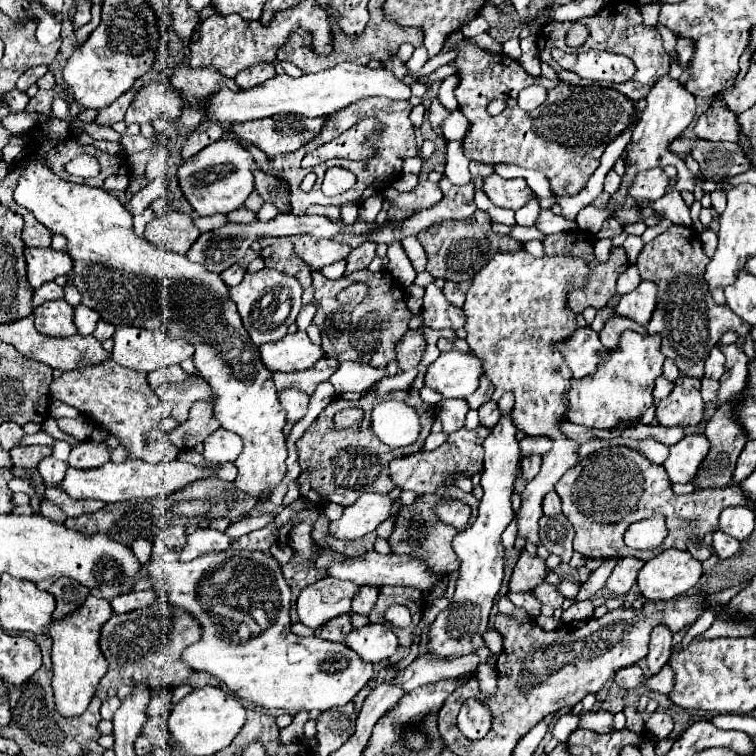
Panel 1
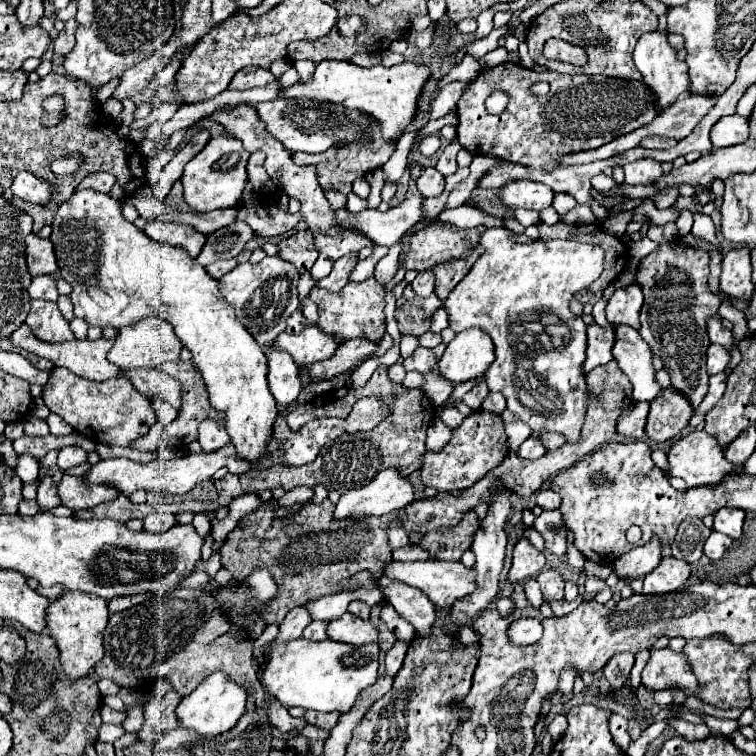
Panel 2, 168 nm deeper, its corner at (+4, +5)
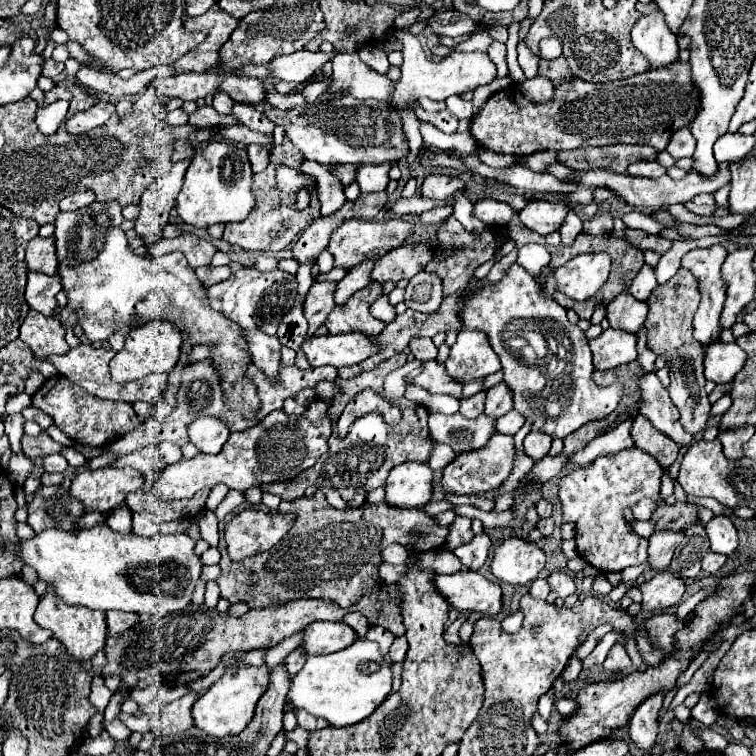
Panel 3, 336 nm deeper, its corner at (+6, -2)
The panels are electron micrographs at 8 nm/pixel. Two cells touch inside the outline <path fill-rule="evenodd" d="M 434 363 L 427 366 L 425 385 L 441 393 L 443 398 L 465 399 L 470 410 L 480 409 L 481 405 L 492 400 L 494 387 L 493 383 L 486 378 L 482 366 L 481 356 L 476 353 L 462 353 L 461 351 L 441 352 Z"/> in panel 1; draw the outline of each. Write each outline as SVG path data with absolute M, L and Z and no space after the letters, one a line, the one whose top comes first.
M457 350L441 352L439 356L427 366L425 385L443 398L465 399L474 393L485 375L481 356Z
M482 375L480 378L479 387L476 391L465 398L465 403L468 403L470 410L480 409L481 405L492 400L494 393L493 383L486 378L486 375Z

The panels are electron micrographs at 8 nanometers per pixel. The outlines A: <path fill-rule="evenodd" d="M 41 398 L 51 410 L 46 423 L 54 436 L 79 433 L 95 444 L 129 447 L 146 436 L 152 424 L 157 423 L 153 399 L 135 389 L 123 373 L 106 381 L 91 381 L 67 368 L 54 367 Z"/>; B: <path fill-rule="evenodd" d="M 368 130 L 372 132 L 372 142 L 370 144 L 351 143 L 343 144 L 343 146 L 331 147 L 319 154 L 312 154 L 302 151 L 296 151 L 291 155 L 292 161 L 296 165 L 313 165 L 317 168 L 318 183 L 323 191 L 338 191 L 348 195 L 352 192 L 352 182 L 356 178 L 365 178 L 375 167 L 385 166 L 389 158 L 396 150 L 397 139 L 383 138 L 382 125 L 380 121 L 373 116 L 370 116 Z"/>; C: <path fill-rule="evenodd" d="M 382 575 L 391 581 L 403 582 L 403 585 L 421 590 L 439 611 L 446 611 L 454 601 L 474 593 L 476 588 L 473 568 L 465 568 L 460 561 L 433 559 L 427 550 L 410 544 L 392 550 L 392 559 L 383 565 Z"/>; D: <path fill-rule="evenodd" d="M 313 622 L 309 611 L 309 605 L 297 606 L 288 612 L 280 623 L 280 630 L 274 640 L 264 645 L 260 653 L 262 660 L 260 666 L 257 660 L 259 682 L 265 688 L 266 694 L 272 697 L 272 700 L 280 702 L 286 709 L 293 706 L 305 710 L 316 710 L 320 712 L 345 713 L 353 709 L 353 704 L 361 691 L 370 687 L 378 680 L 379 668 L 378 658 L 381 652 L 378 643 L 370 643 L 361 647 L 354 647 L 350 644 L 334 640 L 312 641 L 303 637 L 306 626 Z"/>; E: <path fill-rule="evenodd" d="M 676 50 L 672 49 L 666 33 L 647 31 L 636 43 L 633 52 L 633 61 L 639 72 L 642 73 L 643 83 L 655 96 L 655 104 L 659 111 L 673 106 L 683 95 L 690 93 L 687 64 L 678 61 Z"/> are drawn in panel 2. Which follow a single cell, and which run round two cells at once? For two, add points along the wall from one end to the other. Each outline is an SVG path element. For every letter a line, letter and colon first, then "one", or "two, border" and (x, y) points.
A: two, border (51, 411), (58, 413), (75, 432)
B: one
C: two, border (430, 557), (410, 561), (392, 559)
D: two, border (302, 637), (295, 637), (282, 642), (274, 639)
E: one

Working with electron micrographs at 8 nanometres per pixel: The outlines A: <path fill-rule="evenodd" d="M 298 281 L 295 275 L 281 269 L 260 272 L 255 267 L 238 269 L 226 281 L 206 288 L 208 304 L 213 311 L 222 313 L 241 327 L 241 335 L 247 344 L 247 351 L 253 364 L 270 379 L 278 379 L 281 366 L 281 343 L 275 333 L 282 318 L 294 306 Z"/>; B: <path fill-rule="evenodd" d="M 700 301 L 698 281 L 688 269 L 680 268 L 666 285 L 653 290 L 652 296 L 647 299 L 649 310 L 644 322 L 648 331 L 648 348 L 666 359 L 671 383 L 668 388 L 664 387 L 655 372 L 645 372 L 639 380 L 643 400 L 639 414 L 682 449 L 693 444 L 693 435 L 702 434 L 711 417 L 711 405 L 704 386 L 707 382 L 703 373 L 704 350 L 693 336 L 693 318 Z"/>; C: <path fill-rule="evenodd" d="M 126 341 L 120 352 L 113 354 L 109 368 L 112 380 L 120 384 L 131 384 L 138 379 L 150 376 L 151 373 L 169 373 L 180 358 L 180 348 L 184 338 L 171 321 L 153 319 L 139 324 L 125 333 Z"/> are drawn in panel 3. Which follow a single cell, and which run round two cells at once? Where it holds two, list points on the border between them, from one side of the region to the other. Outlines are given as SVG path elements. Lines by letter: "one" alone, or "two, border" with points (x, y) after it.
A: two, border (241, 330), (251, 331), (254, 328), (259, 328), (274, 336)
B: two, border (667, 388), (669, 398), (678, 413), (679, 422), (692, 435)
C: one

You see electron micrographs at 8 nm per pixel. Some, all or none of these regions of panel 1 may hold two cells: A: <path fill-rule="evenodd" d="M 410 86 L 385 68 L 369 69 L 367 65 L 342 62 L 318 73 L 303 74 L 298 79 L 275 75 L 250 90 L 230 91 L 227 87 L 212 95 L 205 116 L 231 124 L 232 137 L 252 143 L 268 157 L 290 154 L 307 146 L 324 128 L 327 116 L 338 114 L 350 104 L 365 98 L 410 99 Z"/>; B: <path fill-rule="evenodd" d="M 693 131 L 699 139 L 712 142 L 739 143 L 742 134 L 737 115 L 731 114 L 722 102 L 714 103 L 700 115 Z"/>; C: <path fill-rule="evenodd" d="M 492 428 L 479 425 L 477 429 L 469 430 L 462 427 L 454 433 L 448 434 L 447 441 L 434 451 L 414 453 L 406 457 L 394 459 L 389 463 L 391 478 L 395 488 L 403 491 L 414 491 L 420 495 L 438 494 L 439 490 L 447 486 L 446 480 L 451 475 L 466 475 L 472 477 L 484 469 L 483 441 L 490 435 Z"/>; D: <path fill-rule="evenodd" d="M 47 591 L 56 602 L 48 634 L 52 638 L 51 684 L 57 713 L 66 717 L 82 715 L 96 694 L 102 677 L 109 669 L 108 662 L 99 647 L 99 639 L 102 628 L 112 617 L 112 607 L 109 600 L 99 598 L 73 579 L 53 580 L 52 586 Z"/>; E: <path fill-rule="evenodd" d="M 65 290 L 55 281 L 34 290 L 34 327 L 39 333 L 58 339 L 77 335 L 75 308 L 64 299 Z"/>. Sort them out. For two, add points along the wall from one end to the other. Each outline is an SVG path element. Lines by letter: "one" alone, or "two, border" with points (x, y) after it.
A: two, border (326, 116), (276, 113), (231, 124)
B: one
C: one
D: two, border (91, 593), (74, 610), (61, 618), (53, 620)
E: two, border (63, 298), (42, 302), (35, 307)

